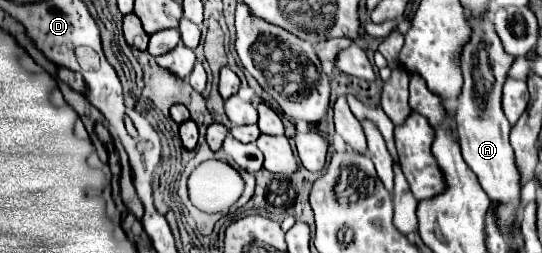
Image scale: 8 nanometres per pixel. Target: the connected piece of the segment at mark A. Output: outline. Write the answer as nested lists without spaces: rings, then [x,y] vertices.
[[[478,18],[472,20],[472,38],[462,50],[462,74],[464,74],[464,88],[458,98],[456,106],[456,124],[458,124],[458,144],[462,148],[462,156],[470,170],[478,176],[478,182],[482,190],[488,194],[488,198],[496,204],[494,216],[498,230],[502,236],[512,236],[514,228],[520,220],[520,210],[524,208],[522,202],[522,184],[520,184],[520,172],[514,160],[514,150],[510,146],[510,124],[502,112],[500,96],[502,96],[502,84],[506,80],[506,72],[514,62],[514,56],[506,54],[500,38],[494,32],[492,18]]]

